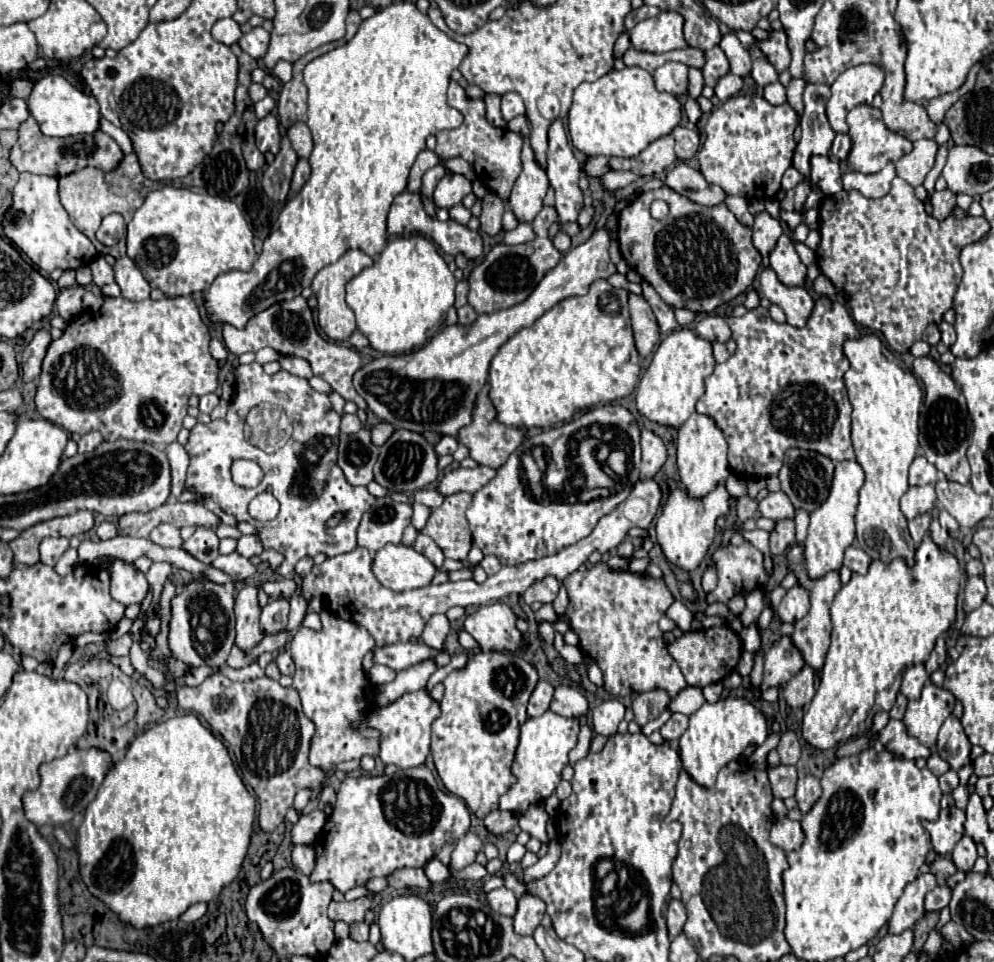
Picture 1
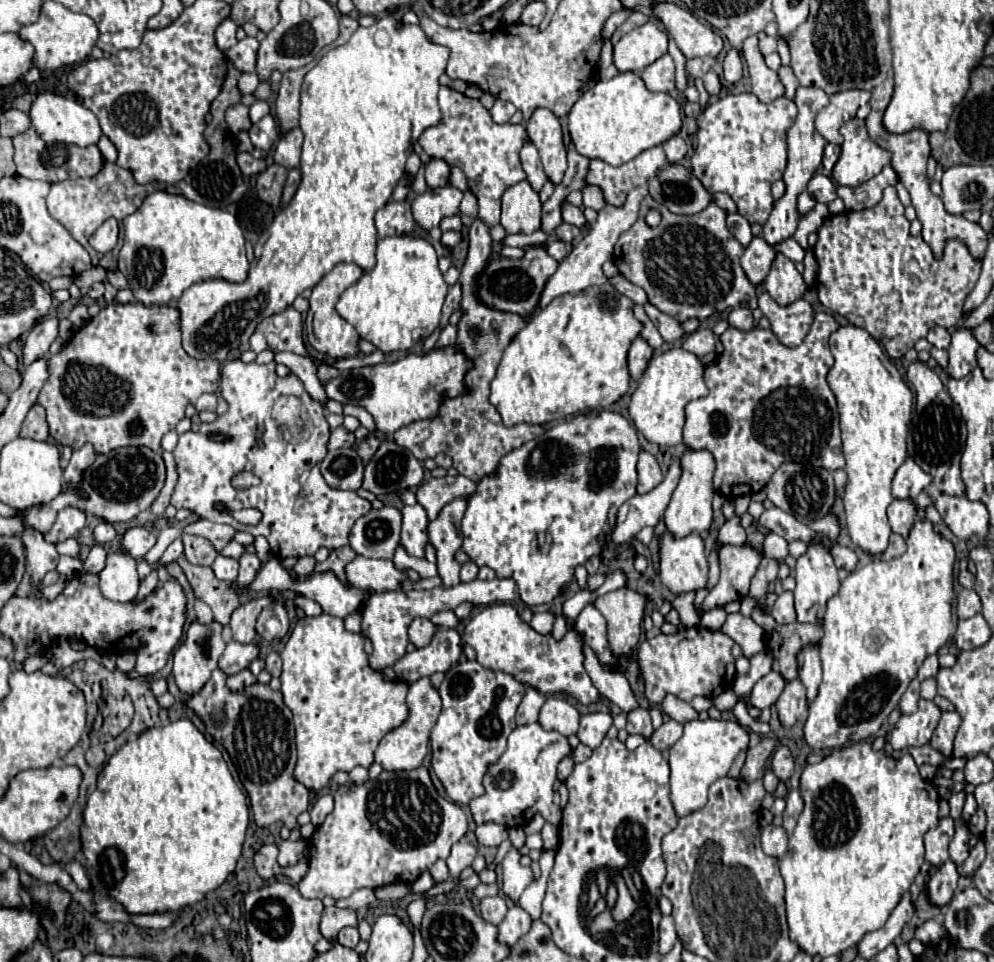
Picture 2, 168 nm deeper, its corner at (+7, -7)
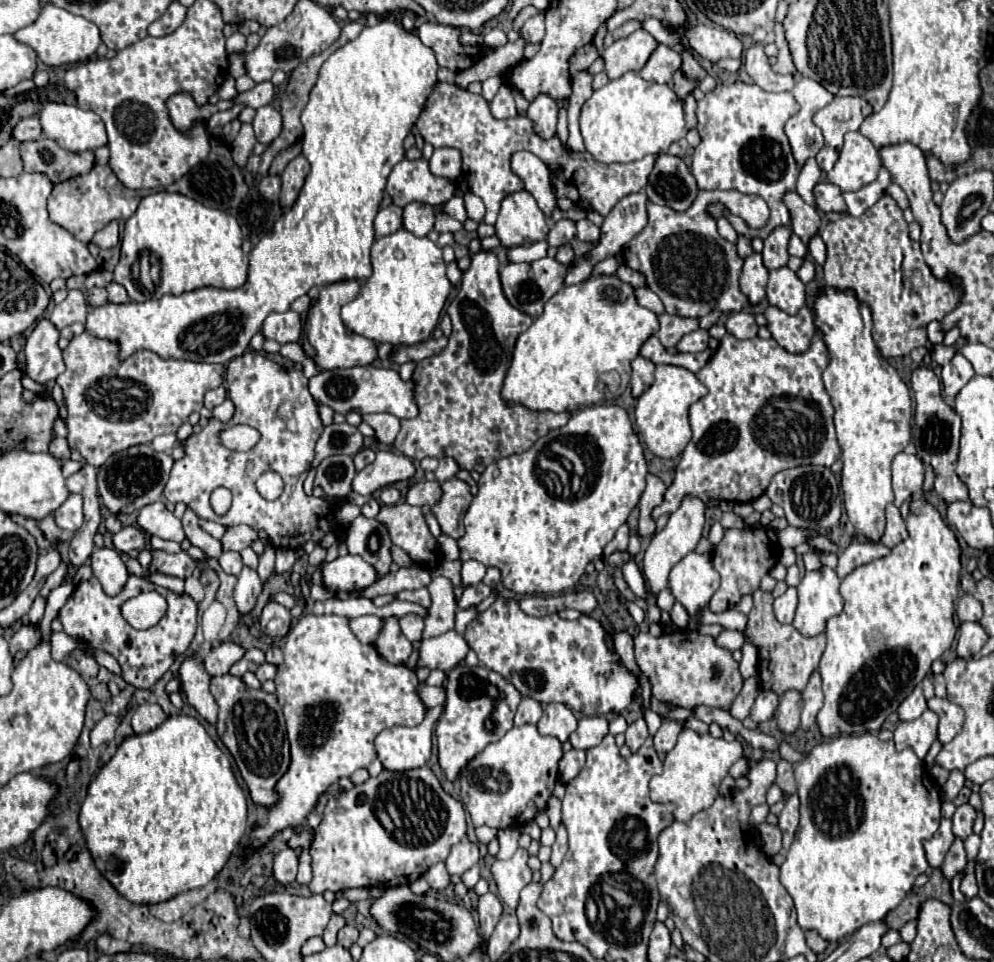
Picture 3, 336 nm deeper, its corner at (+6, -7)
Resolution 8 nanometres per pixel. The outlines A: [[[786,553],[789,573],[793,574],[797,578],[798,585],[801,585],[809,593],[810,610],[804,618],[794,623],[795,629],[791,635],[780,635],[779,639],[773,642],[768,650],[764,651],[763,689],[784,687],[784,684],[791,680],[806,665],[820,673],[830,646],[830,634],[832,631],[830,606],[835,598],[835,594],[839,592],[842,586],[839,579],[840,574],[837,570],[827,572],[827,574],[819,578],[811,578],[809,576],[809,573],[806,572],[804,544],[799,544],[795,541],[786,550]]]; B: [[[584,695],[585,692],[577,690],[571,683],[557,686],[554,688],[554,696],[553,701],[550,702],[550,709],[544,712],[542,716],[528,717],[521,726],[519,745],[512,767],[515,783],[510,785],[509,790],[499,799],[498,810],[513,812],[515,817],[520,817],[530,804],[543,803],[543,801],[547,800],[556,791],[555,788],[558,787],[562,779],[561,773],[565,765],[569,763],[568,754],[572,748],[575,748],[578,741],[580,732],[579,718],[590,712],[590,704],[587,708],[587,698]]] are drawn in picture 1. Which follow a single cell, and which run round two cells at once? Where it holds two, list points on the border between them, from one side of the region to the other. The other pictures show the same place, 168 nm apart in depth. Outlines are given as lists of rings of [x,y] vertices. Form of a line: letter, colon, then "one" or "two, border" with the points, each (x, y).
A: two, border (791, 635), (792, 642), (800, 651), (806, 664)
B: two, border (549, 709), (561, 715), (575, 716), (578, 719)

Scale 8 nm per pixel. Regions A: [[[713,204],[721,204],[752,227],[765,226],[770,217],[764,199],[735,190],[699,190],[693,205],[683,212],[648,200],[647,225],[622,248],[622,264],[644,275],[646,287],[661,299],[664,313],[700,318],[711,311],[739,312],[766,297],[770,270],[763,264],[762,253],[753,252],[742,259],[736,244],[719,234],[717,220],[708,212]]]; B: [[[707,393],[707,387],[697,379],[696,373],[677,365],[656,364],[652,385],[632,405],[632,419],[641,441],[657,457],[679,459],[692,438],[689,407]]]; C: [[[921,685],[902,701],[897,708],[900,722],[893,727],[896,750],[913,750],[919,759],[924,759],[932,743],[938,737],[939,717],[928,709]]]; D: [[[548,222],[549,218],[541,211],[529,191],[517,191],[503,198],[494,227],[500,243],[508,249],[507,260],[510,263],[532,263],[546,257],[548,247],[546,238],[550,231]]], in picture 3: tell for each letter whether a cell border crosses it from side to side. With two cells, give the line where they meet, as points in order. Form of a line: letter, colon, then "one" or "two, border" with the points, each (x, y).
A: two, border (744, 259), (738, 281), (740, 290), (750, 303)
B: one
C: two, border (927, 709), (915, 718), (900, 721)
D: two, border (545, 240), (517, 244), (508, 249)

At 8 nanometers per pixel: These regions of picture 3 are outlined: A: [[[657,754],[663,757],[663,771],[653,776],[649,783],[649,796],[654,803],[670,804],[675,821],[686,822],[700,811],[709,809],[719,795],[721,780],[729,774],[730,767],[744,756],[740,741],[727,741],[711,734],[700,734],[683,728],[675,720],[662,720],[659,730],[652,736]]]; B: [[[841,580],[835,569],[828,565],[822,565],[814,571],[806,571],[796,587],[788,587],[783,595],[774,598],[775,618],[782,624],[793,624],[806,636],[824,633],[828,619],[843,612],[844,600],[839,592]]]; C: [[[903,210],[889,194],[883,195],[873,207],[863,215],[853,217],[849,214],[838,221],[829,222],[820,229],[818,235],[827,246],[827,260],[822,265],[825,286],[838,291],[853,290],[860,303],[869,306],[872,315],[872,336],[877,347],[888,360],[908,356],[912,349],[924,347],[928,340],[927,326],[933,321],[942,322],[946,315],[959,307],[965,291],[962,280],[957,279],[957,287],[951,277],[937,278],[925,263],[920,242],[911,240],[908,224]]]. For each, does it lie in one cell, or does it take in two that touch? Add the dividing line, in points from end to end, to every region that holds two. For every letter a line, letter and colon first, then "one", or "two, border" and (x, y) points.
A: two, border (684, 728), (678, 734), (675, 744), (663, 757)
B: two, border (796, 587), (797, 603), (792, 623)
C: one

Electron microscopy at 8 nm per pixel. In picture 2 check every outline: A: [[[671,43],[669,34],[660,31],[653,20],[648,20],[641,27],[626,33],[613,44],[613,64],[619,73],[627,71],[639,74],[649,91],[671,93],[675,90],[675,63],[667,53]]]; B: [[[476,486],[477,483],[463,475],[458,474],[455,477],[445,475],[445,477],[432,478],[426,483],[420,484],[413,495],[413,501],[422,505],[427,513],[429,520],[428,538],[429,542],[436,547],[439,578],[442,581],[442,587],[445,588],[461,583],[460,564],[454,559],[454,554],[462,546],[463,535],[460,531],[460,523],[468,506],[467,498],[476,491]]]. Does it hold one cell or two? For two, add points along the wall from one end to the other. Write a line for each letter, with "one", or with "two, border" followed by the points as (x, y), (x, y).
A: two, border (666, 53), (656, 58), (638, 73)
B: two, border (466, 498), (464, 496), (452, 498), (438, 512), (435, 518), (429, 522)

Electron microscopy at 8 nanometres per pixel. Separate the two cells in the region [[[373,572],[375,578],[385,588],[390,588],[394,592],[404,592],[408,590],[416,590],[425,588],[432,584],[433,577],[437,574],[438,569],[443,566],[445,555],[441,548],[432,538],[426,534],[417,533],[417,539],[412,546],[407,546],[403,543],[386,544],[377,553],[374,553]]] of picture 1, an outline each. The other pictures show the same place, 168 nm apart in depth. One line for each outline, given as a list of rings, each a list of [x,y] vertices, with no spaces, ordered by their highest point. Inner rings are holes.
[[[417,533],[417,539],[415,540],[415,543],[413,543],[412,548],[415,548],[417,552],[421,552],[421,555],[425,555],[426,558],[429,558],[437,569],[440,569],[441,566],[443,566],[445,555],[443,555],[443,552],[441,551],[441,548],[437,546],[437,543],[429,536],[426,536],[426,534]]]
[[[403,543],[386,544],[373,555],[375,578],[382,586],[394,592],[425,588],[432,584],[438,571],[429,558]]]

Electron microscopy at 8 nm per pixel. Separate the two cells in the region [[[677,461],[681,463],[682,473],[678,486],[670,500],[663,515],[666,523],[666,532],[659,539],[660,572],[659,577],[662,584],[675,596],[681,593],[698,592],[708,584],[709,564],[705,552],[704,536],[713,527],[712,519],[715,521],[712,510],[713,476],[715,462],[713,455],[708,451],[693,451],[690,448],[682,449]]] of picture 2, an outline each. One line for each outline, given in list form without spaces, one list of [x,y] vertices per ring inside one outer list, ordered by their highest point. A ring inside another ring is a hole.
[[[684,448],[682,451],[684,452],[682,457],[680,457],[680,453],[677,457],[677,461],[681,463],[682,473],[670,504],[663,515],[666,532],[674,536],[674,539],[682,539],[692,534],[704,537],[714,525],[710,524],[712,519],[715,521],[712,510],[712,500],[715,494],[713,490],[714,458],[713,455],[704,450],[693,451],[690,448]]]
[[[664,532],[659,541],[662,584],[675,596],[704,589],[709,577],[704,537],[692,534],[674,539],[670,533]]]

